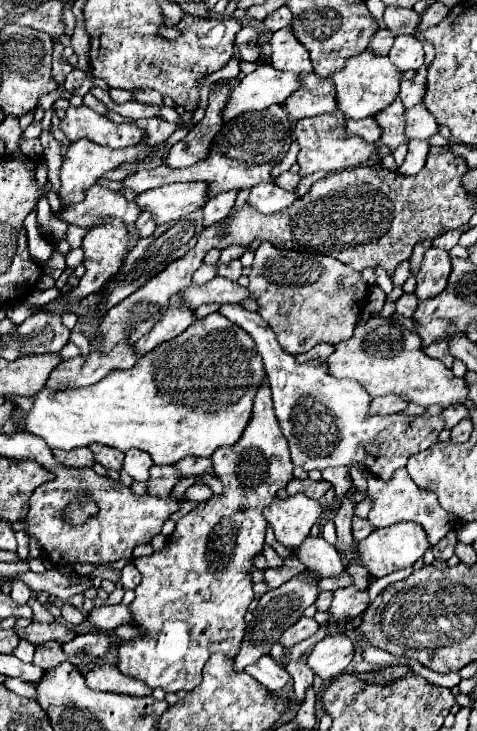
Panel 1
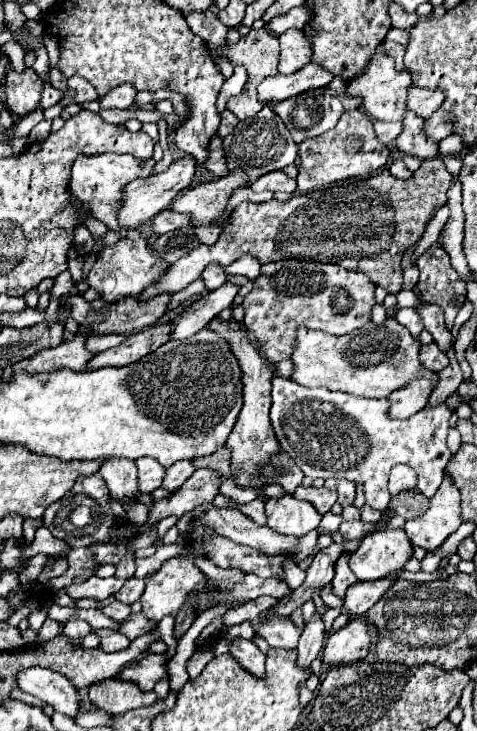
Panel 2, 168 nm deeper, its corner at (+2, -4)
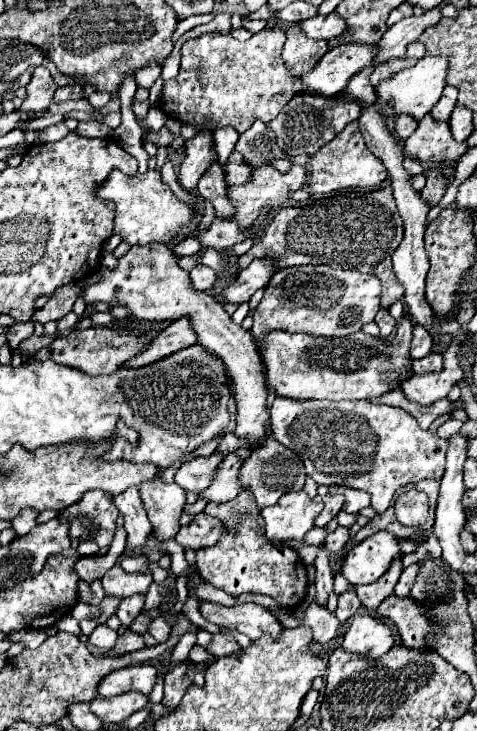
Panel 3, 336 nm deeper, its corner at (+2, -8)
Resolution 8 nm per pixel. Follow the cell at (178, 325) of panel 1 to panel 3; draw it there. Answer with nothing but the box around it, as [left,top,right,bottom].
[221,260,275,304]

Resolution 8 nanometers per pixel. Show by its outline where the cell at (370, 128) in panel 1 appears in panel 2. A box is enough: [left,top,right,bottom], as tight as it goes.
[373,120,403,144]

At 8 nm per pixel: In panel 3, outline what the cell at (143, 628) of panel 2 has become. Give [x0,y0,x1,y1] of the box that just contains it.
[149,616,169,642]

